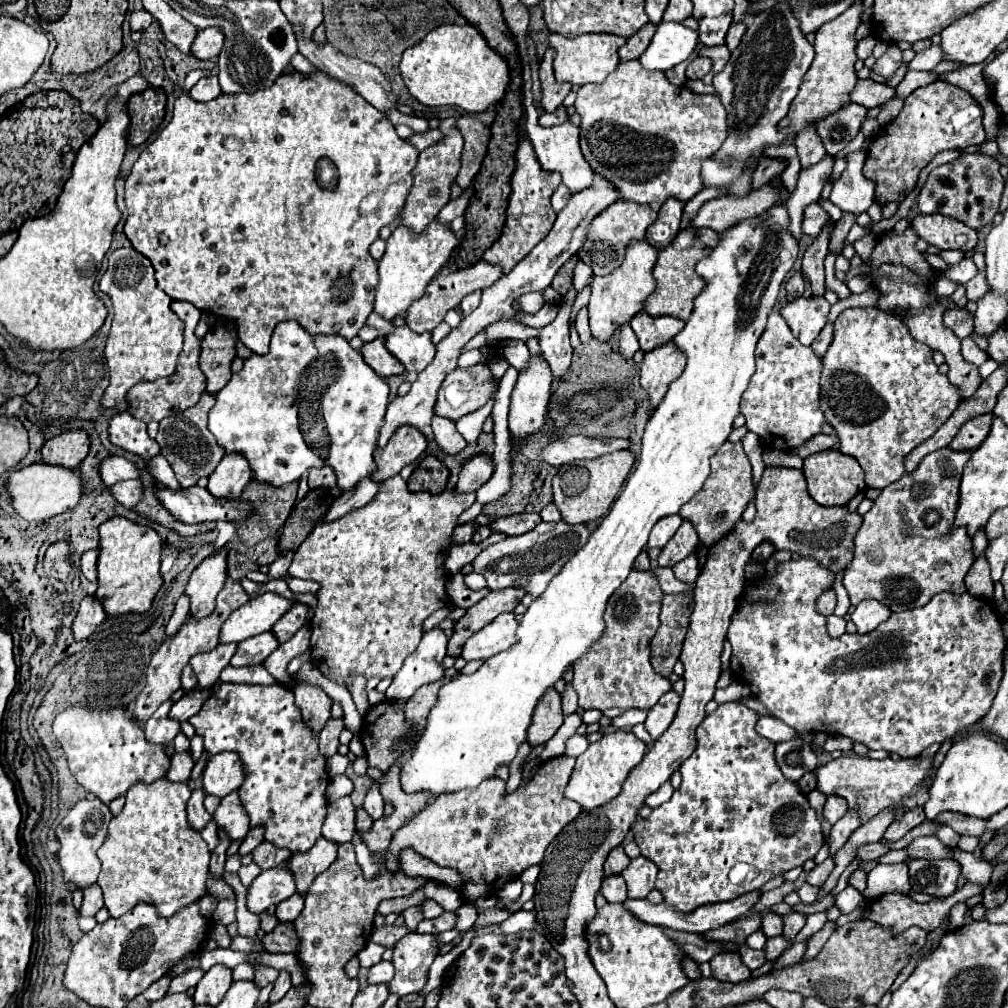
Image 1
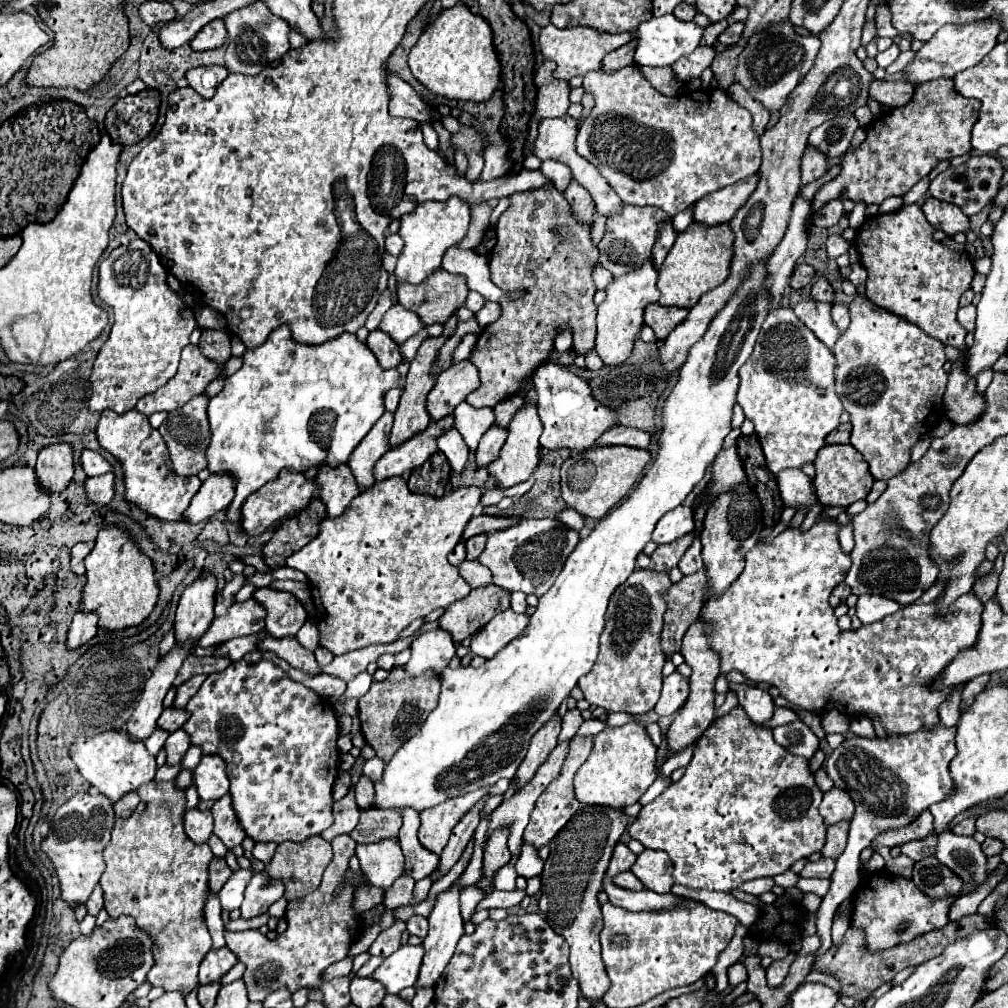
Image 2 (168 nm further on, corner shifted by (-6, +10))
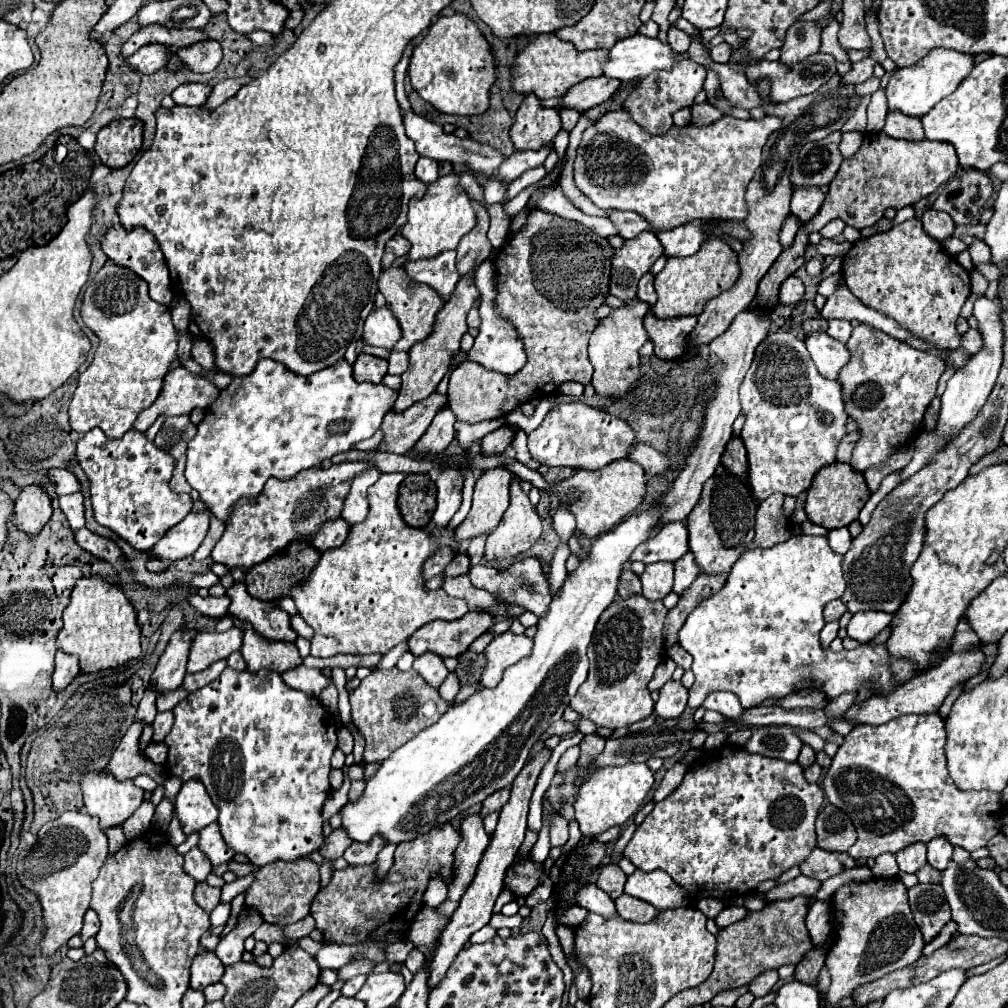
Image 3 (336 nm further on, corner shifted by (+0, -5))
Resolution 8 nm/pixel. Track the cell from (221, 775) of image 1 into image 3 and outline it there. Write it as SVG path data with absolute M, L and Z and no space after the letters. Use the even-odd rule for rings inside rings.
M198 780L184 782L182 790L176 796L176 814L180 818L182 830L186 834L192 834L196 830L202 830L210 822L218 818L218 808L210 800L206 788Z

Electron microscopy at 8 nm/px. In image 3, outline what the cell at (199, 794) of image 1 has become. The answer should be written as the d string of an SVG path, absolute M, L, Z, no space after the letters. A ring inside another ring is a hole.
M194 846L190 852L184 854L184 870L198 882L206 880L206 876L212 870L212 864L208 864L208 856L204 856L204 852L200 852L198 846Z

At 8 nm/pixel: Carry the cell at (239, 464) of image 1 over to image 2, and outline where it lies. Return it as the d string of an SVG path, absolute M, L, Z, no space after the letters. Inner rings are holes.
M208 477L182 517L190 525L202 523L212 515L216 515L218 511L226 509L232 499L234 499L234 481L230 481L230 477Z

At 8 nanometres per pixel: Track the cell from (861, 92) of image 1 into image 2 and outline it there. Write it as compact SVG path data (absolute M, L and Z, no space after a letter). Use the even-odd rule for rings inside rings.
M872 81L870 85L870 95L888 107L904 107L910 103L914 95L914 87L906 85L906 81Z

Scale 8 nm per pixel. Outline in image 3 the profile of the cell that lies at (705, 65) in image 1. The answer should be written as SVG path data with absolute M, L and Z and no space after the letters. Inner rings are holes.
M680 60L672 66L670 72L654 72L652 76L644 78L640 86L626 98L624 108L628 108L632 118L650 134L664 134L672 124L672 114L684 106L692 106L694 96L704 86L704 80L706 80L704 66L692 60Z

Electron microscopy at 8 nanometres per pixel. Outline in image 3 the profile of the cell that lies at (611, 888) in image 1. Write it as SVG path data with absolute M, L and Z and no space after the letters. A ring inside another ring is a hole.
M622 894L616 900L616 910L624 920L630 920L630 922L650 922L658 912L652 904L646 904L644 900L638 900L628 894Z

